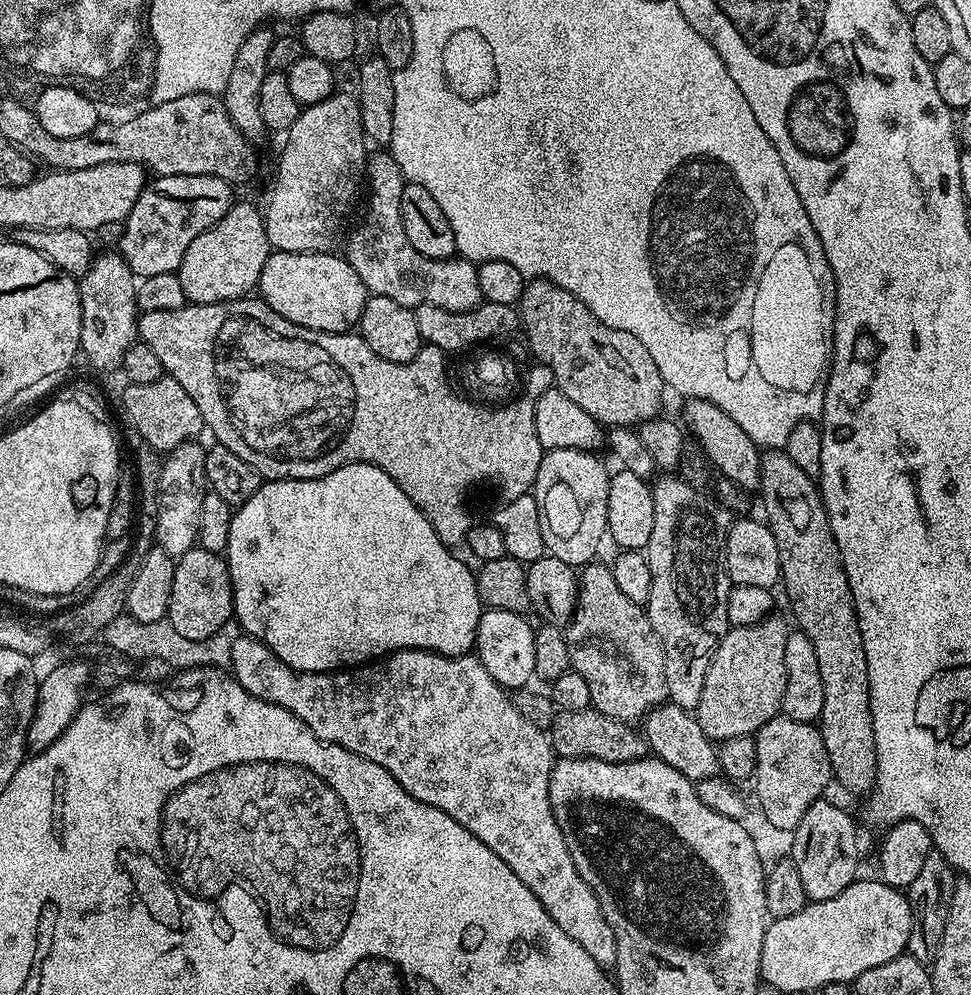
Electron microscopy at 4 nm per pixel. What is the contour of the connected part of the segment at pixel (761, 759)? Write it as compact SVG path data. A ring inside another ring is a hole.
M778 714L754 733L754 739L756 773L751 783L756 784L760 812L768 819L770 827L791 834L796 831L798 822L802 822L802 814L823 797L828 784L834 780L822 734L815 723L798 722Z

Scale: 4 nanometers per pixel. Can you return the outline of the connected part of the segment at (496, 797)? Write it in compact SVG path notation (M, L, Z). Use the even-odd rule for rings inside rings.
M243 634L237 636L237 640L228 648L228 660L232 663L230 665L232 676L242 686L242 690L254 694L254 698L262 698L262 702L280 704L286 710L290 710L290 714L302 718L302 722L306 722L306 726L310 726L310 730L314 730L314 734L318 738L342 746L362 758L370 758L370 762L378 762L378 766L382 766L382 770L386 770L414 798L418 798L438 810L448 812L450 818L454 818L454 822L466 826L466 830L470 830L470 834L474 834L474 838L478 838L478 842L486 842L486 846L490 846L490 850L494 850L494 854L498 854L498 858L502 858L502 862L506 862L506 866L510 866L510 870L514 870L514 874L518 874L518 878L522 878L522 882L526 882L530 894L534 894L534 898L538 898L538 902L542 902L546 914L550 914L550 918L554 918L554 922L558 922L558 926L562 926L562 930L566 930L566 934L570 934L570 938L574 938L574 942L578 942L578 946L582 946L586 950L586 954L590 954L590 958L594 958L594 962L598 962L600 968L615 969L618 958L618 942L614 938L614 930L610 930L610 922L606 922L594 890L590 890L590 886L586 886L586 878L582 878L582 874L578 874L578 870L574 866L574 858L570 858L570 850L566 850L566 838L562 838L562 830L558 830L558 822L554 818L554 810L550 806L548 791L550 790L554 753L549 733L519 713L513 697L498 682L494 682L494 678L490 678L490 674L486 674L486 666L482 666L482 662L477 656L474 654L443 656L437 652L423 652L417 648L406 648L403 652L394 652L390 656L347 670L299 672L286 666L286 662L282 662L278 658L278 654L274 654L274 650L270 650L262 641Z

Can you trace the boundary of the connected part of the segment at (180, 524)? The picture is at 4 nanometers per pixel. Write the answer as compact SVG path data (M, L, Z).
M189 442L178 446L163 457L164 469L158 494L158 514L154 523L154 540L166 555L179 558L186 550L197 547L198 514L202 512L202 498L208 479L204 465L205 445Z

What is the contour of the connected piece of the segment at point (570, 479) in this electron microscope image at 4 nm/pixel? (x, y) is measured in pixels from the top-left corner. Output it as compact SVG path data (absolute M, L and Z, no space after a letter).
M583 448L547 450L536 475L534 495L547 555L573 566L593 563L608 531L610 468L596 455Z

